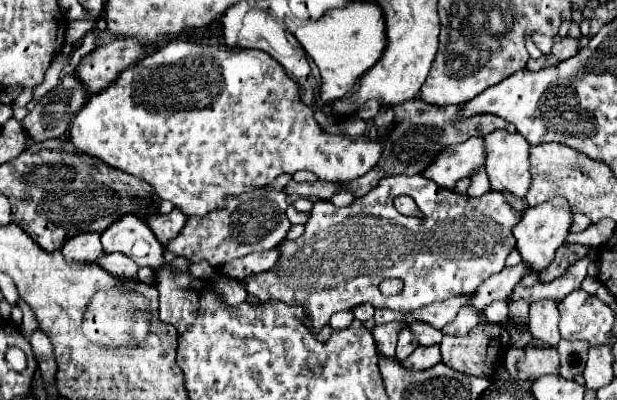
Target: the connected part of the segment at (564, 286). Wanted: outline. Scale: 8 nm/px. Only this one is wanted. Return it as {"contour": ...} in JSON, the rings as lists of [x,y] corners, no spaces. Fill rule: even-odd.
{"contour":[[[583,256],[573,266],[569,266],[563,276],[559,276],[559,278],[555,278],[551,282],[539,282],[539,284],[535,284],[531,288],[525,288],[525,286],[519,284],[519,288],[515,288],[515,292],[511,294],[509,300],[523,298],[523,300],[527,300],[531,304],[531,302],[541,300],[541,298],[551,298],[551,300],[559,302],[569,292],[581,288],[581,282],[587,276],[587,268],[589,268],[591,262],[593,262],[591,256]]]}

